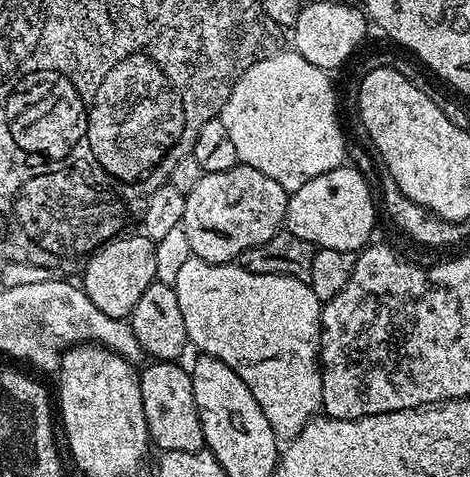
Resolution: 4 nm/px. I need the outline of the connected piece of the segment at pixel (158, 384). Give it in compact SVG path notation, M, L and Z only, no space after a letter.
M152 360L145 370L139 371L140 387L142 388L142 408L146 416L146 428L148 437L153 447L157 446L157 451L163 452L194 452L195 450L205 449L204 433L202 424L198 420L198 408L194 404L194 388L192 387L192 376L187 369L184 370L179 365L179 361L162 362Z

